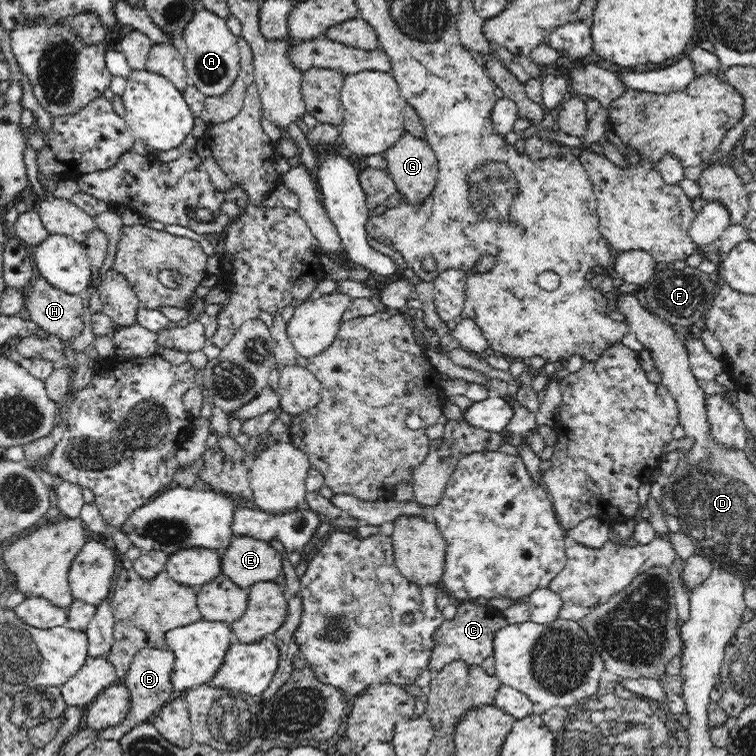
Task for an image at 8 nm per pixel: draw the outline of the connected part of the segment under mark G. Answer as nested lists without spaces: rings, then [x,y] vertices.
[[[408,132],[384,152],[386,170],[395,182],[395,187],[401,193],[403,202],[416,206],[424,204],[426,198],[432,194],[438,180],[437,157],[426,140],[422,141]]]

